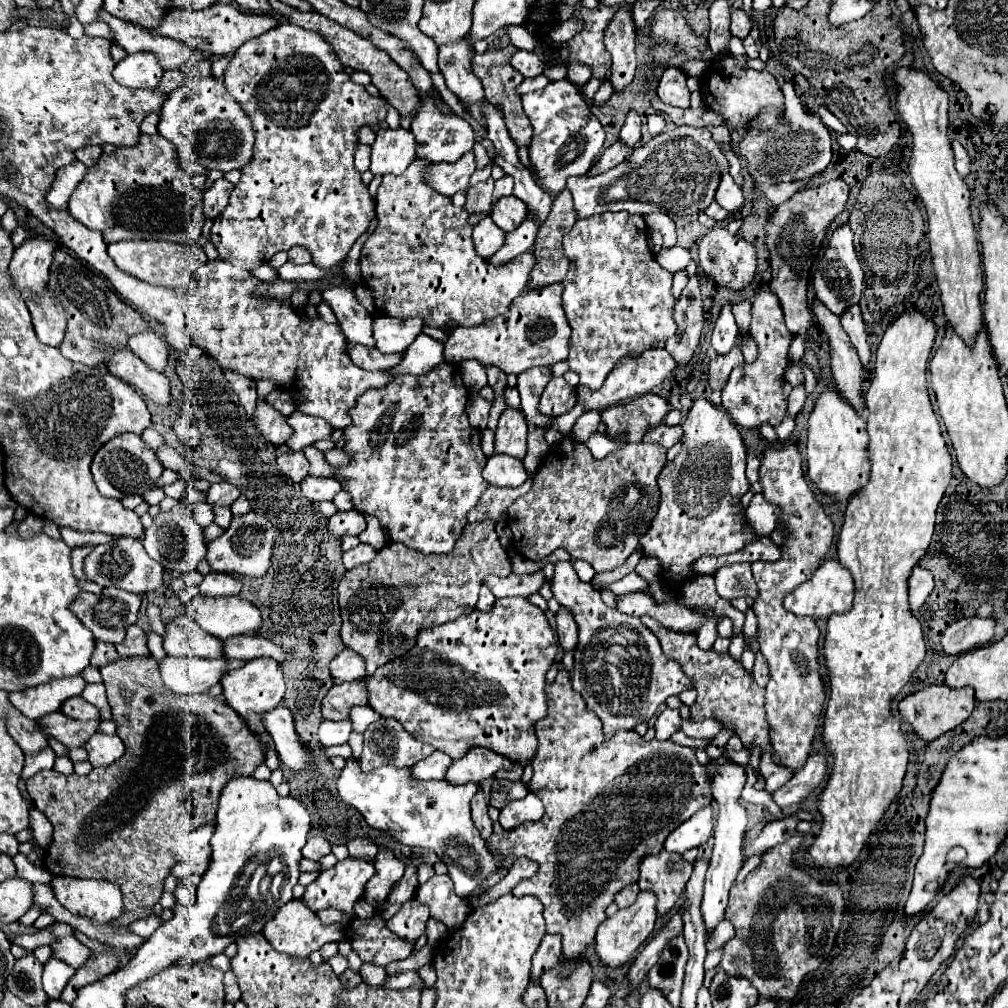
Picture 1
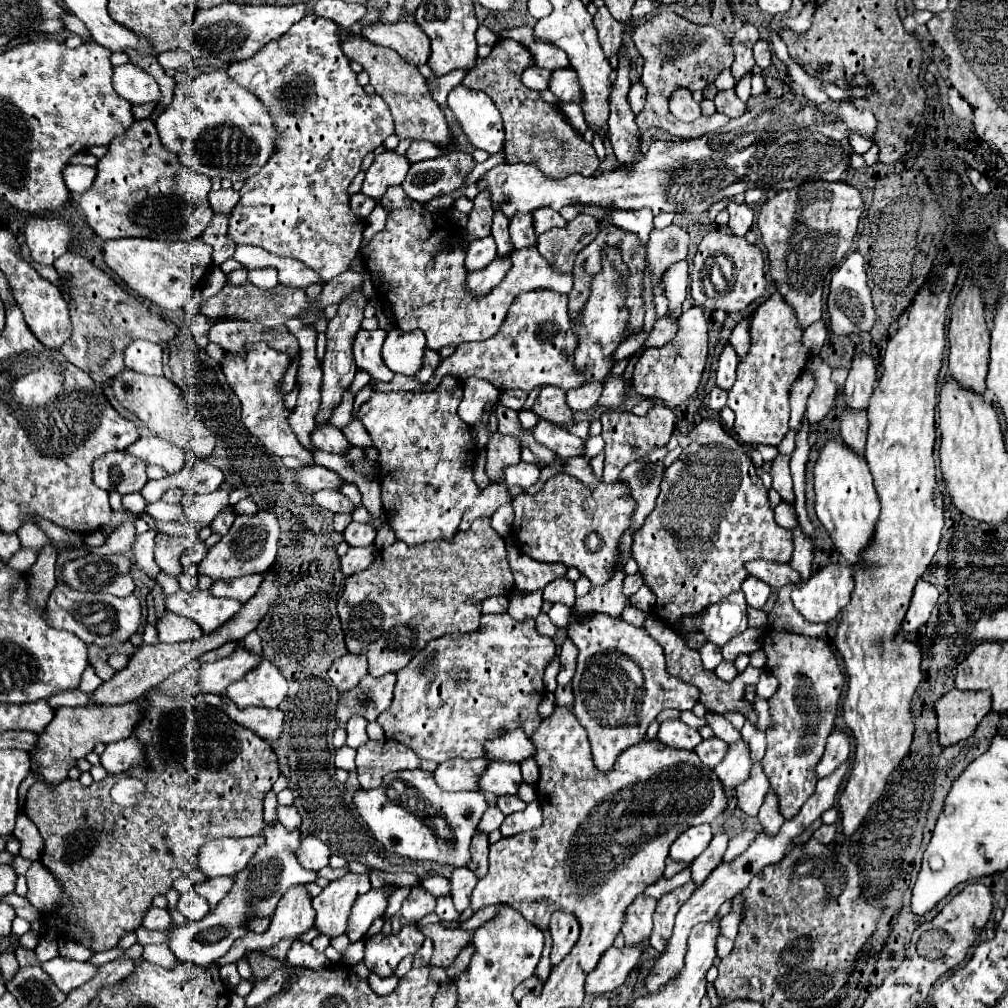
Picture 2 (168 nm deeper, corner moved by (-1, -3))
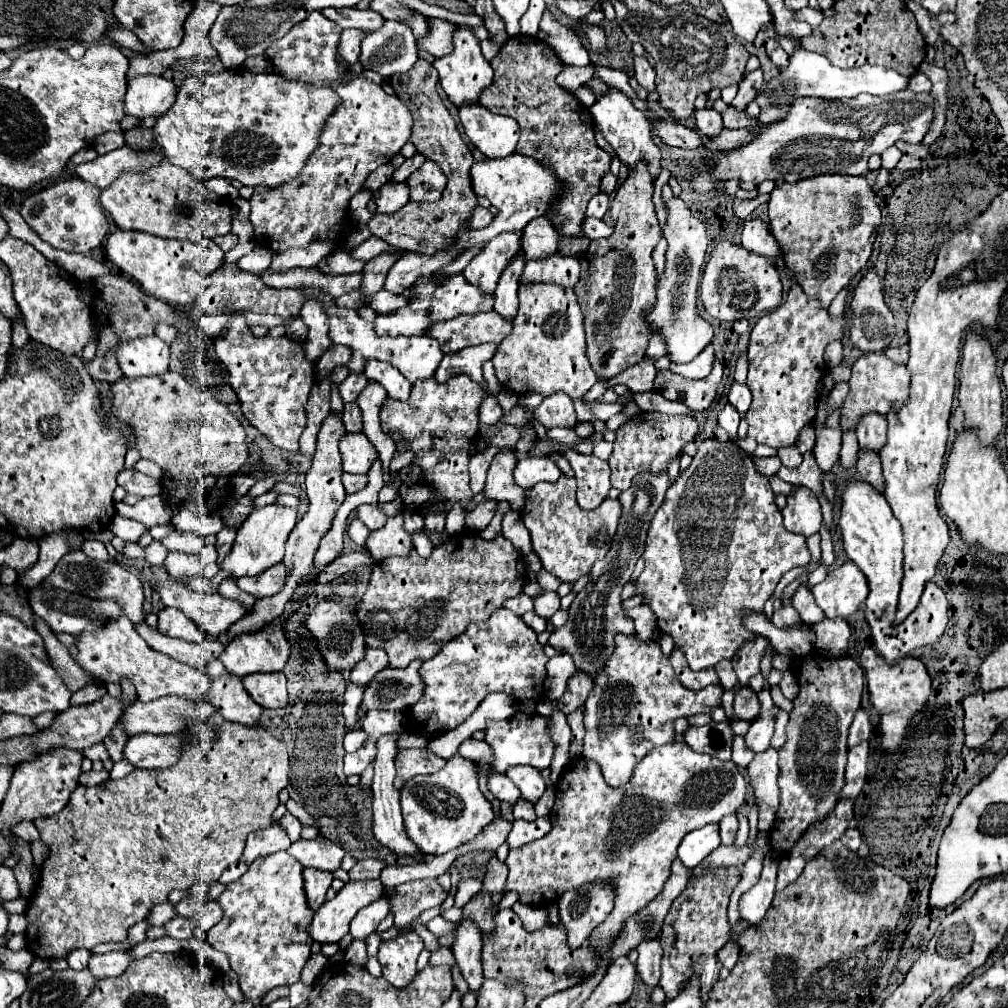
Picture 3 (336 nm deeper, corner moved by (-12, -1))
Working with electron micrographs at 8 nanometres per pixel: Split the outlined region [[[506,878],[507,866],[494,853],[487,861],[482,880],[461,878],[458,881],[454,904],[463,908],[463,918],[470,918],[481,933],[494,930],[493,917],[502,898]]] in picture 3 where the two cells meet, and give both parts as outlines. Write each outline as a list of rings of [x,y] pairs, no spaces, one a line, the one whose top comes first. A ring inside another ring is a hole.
[[[496,857],[487,861],[486,872],[482,876],[482,890],[474,895],[463,908],[463,918],[470,918],[479,932],[491,932],[494,930],[493,917],[496,905],[502,898],[503,886],[506,884],[507,866]]]
[[[461,878],[454,893],[454,904],[459,908],[464,908],[468,901],[482,890],[481,880],[471,878]]]

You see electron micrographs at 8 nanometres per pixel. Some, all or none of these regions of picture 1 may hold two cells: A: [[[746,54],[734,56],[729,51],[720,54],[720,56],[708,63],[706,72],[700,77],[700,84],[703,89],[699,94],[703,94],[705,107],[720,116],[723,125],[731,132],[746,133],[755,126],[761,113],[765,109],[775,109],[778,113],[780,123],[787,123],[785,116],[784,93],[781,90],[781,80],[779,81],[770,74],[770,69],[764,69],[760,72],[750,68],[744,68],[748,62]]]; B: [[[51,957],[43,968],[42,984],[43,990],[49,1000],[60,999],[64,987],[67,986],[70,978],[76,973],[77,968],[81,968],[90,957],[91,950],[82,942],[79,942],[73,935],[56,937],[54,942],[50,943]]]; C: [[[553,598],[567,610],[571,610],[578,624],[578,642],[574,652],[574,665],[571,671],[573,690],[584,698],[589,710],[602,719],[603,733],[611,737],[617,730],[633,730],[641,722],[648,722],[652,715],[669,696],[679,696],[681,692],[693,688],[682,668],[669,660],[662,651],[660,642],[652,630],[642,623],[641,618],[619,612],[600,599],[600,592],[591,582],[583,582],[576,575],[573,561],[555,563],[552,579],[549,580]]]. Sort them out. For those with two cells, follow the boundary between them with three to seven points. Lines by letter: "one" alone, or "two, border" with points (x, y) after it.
A: one
B: two, border (50, 957), (61, 959), (75, 969)
C: one

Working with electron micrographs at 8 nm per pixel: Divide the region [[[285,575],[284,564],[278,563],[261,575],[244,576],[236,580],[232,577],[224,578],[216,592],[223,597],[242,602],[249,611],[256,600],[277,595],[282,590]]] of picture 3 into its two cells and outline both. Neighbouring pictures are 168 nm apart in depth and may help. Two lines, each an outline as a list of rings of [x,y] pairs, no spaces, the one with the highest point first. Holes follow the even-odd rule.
[[[278,563],[261,575],[244,576],[236,579],[235,583],[241,591],[253,595],[258,600],[263,597],[277,595],[282,590],[285,575],[287,574],[284,564]]]
[[[232,577],[224,578],[224,580],[217,587],[216,592],[223,595],[223,597],[242,602],[245,604],[245,607],[247,607],[248,611],[253,608],[254,602],[256,602],[256,598],[253,595],[241,591],[239,587],[236,586],[235,580]]]

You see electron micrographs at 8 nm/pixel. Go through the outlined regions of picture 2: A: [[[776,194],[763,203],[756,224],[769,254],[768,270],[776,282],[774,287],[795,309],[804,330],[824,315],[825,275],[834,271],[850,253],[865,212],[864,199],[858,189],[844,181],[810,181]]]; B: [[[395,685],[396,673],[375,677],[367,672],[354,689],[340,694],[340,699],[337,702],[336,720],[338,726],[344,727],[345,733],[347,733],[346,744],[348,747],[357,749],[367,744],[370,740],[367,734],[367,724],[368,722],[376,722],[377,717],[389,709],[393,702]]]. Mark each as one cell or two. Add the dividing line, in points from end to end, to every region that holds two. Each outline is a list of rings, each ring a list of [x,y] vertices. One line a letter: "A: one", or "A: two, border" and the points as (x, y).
A: one
B: two, border (367, 722), (361, 715), (356, 713), (344, 726)

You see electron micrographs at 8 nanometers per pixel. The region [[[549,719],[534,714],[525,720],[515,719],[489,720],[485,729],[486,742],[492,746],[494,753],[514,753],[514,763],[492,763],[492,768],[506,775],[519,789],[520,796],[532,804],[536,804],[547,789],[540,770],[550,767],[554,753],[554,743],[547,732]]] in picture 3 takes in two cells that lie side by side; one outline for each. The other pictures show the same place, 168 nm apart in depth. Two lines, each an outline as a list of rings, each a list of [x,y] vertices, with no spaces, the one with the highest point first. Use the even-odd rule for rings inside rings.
[[[534,714],[525,720],[515,719],[489,720],[485,729],[486,742],[492,746],[494,753],[514,753],[514,763],[492,763],[492,768],[505,774],[507,767],[516,765],[530,765],[541,770],[550,767],[554,753],[554,743],[547,732],[549,719]]]
[[[530,765],[507,767],[505,775],[514,783],[515,788],[519,789],[521,798],[532,804],[536,804],[547,789],[547,785],[540,775],[540,770]]]

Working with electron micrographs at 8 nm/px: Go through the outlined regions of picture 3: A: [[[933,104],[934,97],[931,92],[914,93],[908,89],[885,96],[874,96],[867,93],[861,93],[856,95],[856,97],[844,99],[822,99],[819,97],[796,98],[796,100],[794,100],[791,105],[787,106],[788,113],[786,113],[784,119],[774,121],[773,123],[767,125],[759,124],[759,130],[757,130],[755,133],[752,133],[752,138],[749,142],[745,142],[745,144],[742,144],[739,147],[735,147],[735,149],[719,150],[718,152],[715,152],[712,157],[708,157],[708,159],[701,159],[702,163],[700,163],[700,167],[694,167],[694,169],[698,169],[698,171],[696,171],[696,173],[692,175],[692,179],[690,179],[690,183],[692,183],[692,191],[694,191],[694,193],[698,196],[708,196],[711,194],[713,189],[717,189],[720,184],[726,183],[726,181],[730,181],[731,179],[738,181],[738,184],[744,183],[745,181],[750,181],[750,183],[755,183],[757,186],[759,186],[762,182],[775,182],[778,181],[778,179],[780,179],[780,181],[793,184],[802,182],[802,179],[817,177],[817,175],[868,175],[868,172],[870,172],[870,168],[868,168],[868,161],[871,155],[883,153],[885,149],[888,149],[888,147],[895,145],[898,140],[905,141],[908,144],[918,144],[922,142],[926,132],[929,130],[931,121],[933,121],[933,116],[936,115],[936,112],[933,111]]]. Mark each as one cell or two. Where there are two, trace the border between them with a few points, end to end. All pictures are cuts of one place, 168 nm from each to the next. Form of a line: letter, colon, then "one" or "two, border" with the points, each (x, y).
A: one

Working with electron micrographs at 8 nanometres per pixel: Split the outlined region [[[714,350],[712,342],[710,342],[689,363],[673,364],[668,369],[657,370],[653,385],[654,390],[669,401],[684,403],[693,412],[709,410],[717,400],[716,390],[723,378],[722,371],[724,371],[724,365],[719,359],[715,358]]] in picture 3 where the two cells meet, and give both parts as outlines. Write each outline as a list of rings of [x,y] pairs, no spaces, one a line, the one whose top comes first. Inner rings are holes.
[[[710,342],[689,363],[673,364],[670,365],[669,369],[676,374],[683,375],[685,378],[702,379],[710,374],[710,370],[713,367],[715,361],[714,350],[712,342]]]
[[[715,358],[710,374],[702,379],[689,379],[672,370],[659,369],[654,379],[654,390],[669,401],[684,403],[693,412],[709,410],[717,400],[716,390],[722,380],[724,365]]]

